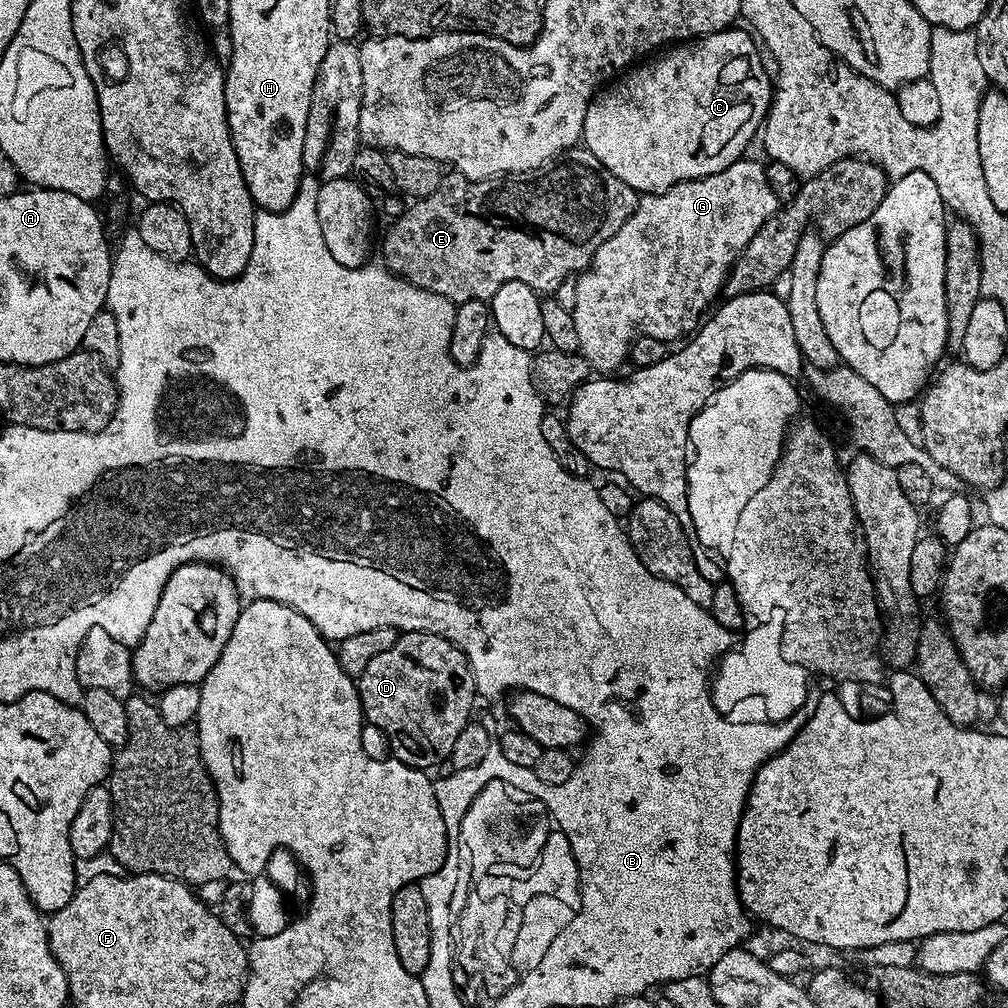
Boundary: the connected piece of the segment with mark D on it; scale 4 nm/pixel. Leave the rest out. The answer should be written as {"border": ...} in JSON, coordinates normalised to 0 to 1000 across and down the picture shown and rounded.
{"border":[[[397,627],[391,641],[374,649],[363,660],[363,665],[359,665],[355,682],[362,715],[385,733],[385,742],[389,745],[386,747],[409,762],[422,764],[429,764],[432,758],[440,758],[445,753],[454,728],[469,713],[468,697],[474,694],[468,662],[460,647],[442,633],[426,627]]]}

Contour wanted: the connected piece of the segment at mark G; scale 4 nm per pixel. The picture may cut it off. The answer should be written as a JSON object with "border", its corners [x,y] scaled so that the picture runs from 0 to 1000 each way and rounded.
{"border":[[[732,158],[724,165],[720,165],[720,169],[712,169],[712,173],[704,173],[691,179],[678,179],[676,183],[671,183],[660,190],[648,190],[646,192],[636,193],[629,212],[625,212],[625,216],[621,216],[621,220],[617,220],[617,228],[613,228],[613,232],[609,232],[609,236],[597,240],[597,244],[587,253],[587,261],[570,275],[569,304],[566,308],[567,314],[569,315],[569,324],[573,327],[573,339],[575,340],[574,352],[581,355],[584,366],[588,370],[610,370],[607,368],[622,355],[623,348],[627,345],[627,340],[634,333],[640,333],[643,337],[672,336],[671,338],[674,338],[676,335],[689,330],[690,326],[694,324],[696,318],[699,316],[700,311],[707,305],[706,297],[710,293],[712,295],[715,293],[718,278],[726,266],[726,261],[740,247],[741,241],[748,236],[748,232],[752,231],[753,225],[775,205],[772,196],[768,196],[768,188],[764,188],[764,184],[760,181],[758,163],[755,160],[752,161],[742,158]]]}

